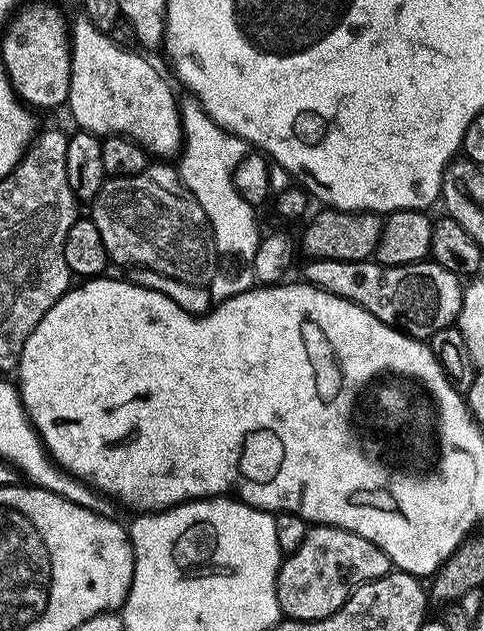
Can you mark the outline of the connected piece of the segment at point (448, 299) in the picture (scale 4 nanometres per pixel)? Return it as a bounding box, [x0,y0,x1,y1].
[303,259,465,340]

